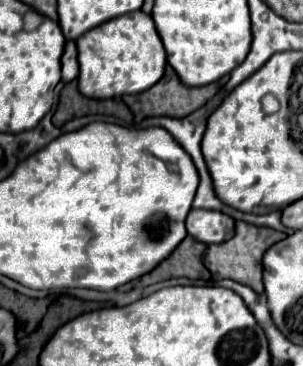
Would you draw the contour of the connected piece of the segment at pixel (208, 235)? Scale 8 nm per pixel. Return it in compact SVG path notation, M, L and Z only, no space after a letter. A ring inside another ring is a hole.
M192 208L186 218L188 234L204 244L228 242L234 236L234 220L216 210L196 210Z

